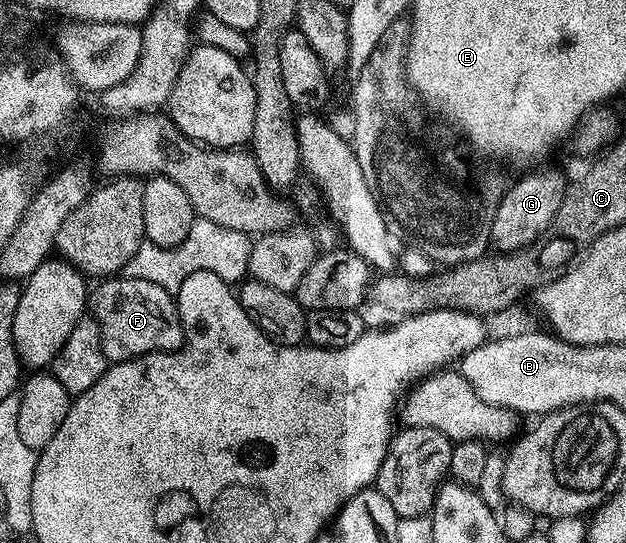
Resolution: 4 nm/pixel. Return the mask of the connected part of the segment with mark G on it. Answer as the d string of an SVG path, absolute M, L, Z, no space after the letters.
M545 168L522 174L511 188L503 191L502 201L493 209L494 221L488 227L489 243L506 252L502 254L517 254L529 248L543 232L549 232L550 224L556 218L556 210L560 210L560 202L564 202L566 197L568 180L560 173Z

